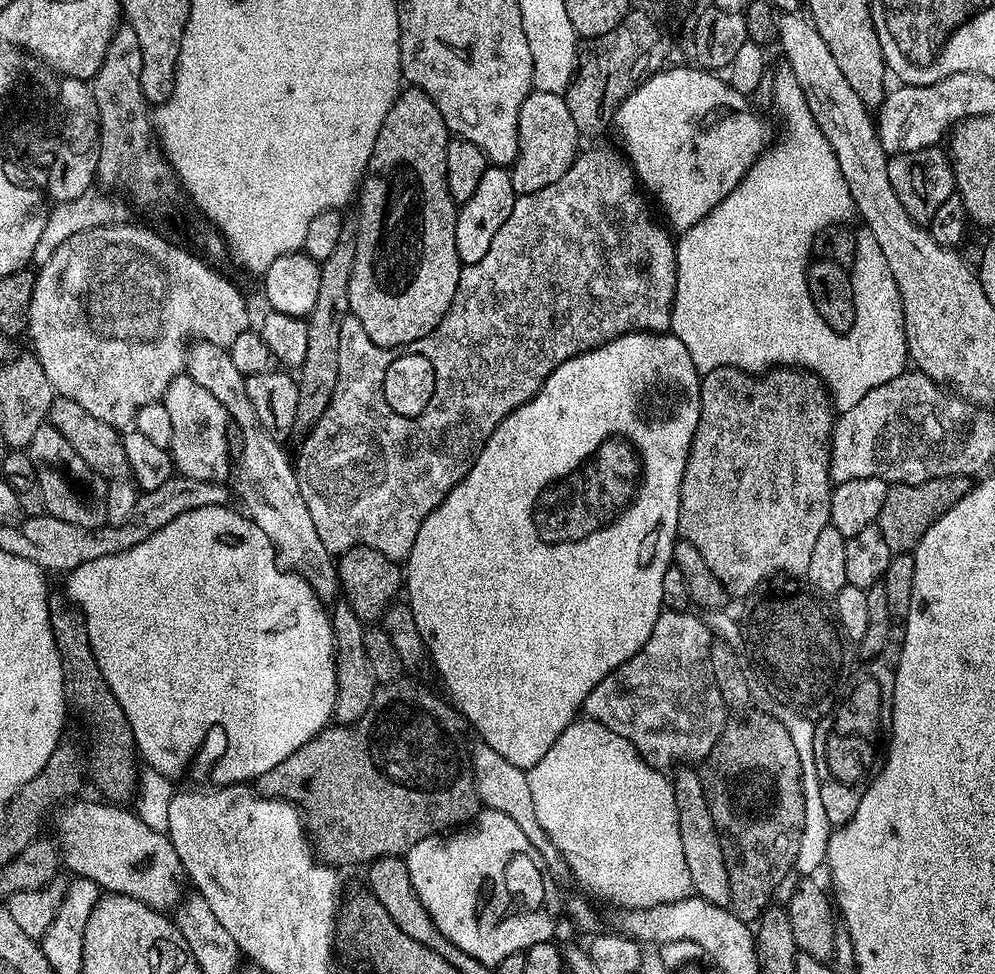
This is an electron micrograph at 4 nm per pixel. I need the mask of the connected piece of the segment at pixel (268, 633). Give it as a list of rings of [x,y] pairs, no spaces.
[[[225,503],[186,510],[184,514],[174,518],[174,522],[162,526],[162,530],[150,534],[146,542],[138,542],[138,546],[130,546],[130,550],[122,550],[118,554],[82,562],[82,566],[66,576],[66,595],[84,618],[94,658],[98,658],[98,670],[102,670],[106,686],[110,686],[114,698],[118,698],[124,719],[130,722],[136,750],[143,763],[163,776],[177,778],[187,770],[196,751],[204,748],[206,734],[211,728],[218,726],[226,730],[226,746],[219,753],[220,761],[212,768],[211,783],[216,786],[254,782],[262,774],[266,774],[266,770],[274,770],[278,762],[290,758],[290,754],[294,754],[302,745],[329,727],[336,710],[337,651],[329,609],[313,594],[312,587],[298,573],[282,566],[276,547],[272,545],[270,538],[266,538],[266,534],[262,534],[262,530],[258,530],[254,521],[243,511],[235,512],[230,507]]]

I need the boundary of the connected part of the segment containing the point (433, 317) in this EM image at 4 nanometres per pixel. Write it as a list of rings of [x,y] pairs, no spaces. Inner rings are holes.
[[[405,87],[397,96],[394,106],[390,106],[390,114],[386,114],[386,122],[382,122],[382,130],[378,130],[378,138],[374,142],[372,157],[368,160],[368,167],[362,177],[362,183],[359,185],[360,220],[358,219],[356,224],[356,253],[354,254],[354,272],[350,274],[350,306],[348,311],[358,318],[358,322],[362,322],[362,330],[367,343],[377,348],[400,350],[426,338],[440,325],[442,318],[450,310],[450,304],[454,302],[462,265],[458,258],[458,246],[454,246],[458,205],[450,194],[450,186],[446,186],[446,146],[449,139],[450,133],[442,114],[438,114],[438,106],[434,106],[434,102],[422,89]]]

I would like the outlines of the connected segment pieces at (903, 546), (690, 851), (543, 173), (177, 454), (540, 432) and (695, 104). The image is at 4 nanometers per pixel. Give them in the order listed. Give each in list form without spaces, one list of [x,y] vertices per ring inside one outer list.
[[[947,476],[921,484],[893,483],[886,494],[886,502],[882,502],[878,521],[882,538],[886,538],[886,546],[890,546],[893,554],[911,553],[922,534],[926,534],[938,517],[951,504],[957,504],[973,486],[973,481],[966,476]]]
[[[680,766],[675,769],[676,776],[671,777],[676,809],[678,810],[678,832],[682,838],[682,855],[686,857],[686,870],[690,870],[692,892],[706,902],[717,904],[720,908],[730,905],[730,878],[724,861],[724,851],[714,818],[710,815],[710,806],[702,790],[700,773],[695,767]]]
[[[529,92],[522,102],[518,124],[520,149],[516,161],[510,166],[514,190],[517,196],[538,194],[538,190],[554,186],[554,182],[558,182],[558,178],[562,178],[562,174],[570,170],[581,151],[582,137],[578,126],[574,126],[570,106],[558,92]]]
[[[181,374],[164,393],[162,403],[170,414],[170,451],[175,471],[186,478],[227,481],[233,471],[234,460],[227,452],[227,428],[230,421],[222,402],[218,402],[210,390],[198,386],[198,382],[194,382],[191,376]]]
[[[630,332],[627,336],[619,336],[616,340],[603,344],[601,348],[596,348],[593,352],[583,352],[581,356],[575,356],[566,362],[562,362],[562,366],[558,366],[548,375],[536,397],[533,400],[528,400],[518,410],[511,412],[494,430],[494,434],[490,434],[486,446],[476,455],[476,461],[473,462],[472,468],[464,475],[464,480],[458,482],[458,486],[454,486],[454,490],[450,490],[450,494],[446,494],[444,501],[424,519],[422,530],[418,530],[418,538],[414,538],[414,546],[408,552],[406,561],[406,596],[408,592],[406,603],[414,614],[418,634],[422,634],[422,642],[428,647],[428,655],[434,665],[434,672],[436,668],[437,674],[444,679],[451,703],[470,725],[471,731],[473,728],[480,735],[479,739],[483,743],[489,744],[494,750],[498,750],[498,754],[502,754],[502,758],[506,758],[506,762],[514,762],[514,766],[525,770],[533,768],[542,758],[542,754],[546,754],[546,750],[550,750],[550,746],[554,746],[554,742],[560,737],[562,730],[566,730],[569,724],[581,715],[590,690],[594,690],[594,686],[598,686],[598,682],[602,682],[602,678],[609,676],[618,666],[622,666],[630,658],[634,658],[634,654],[638,654],[638,650],[642,650],[646,638],[650,638],[650,630],[654,630],[654,622],[658,622],[662,611],[662,578],[666,578],[666,570],[673,567],[672,551],[678,539],[680,487],[682,486],[682,478],[686,470],[692,439],[698,426],[701,379],[701,373],[697,372],[694,366],[694,358],[690,358],[690,350],[686,350],[686,346],[682,346],[680,339],[671,334]]]
[[[668,66],[653,74],[623,100],[614,121],[615,131],[620,131],[624,139],[631,167],[643,187],[656,195],[661,210],[668,215],[667,223],[680,234],[713,212],[738,187],[770,144],[768,124],[752,107],[749,97],[738,94],[738,90],[728,85],[727,79],[699,66],[691,67]]]

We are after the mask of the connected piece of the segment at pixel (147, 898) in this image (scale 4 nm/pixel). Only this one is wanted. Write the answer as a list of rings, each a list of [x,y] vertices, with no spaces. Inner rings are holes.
[[[73,799],[65,803],[60,809],[61,812],[55,813],[56,833],[55,839],[58,841],[62,864],[65,869],[69,868],[76,878],[83,878],[94,882],[105,893],[115,894],[117,896],[129,896],[138,898],[151,908],[157,908],[158,911],[167,913],[175,909],[181,903],[180,880],[182,881],[182,869],[180,859],[170,842],[170,838],[158,830],[150,830],[146,822],[137,816],[135,811],[126,809],[124,806],[117,806],[112,802],[99,802],[95,804],[92,800]]]

